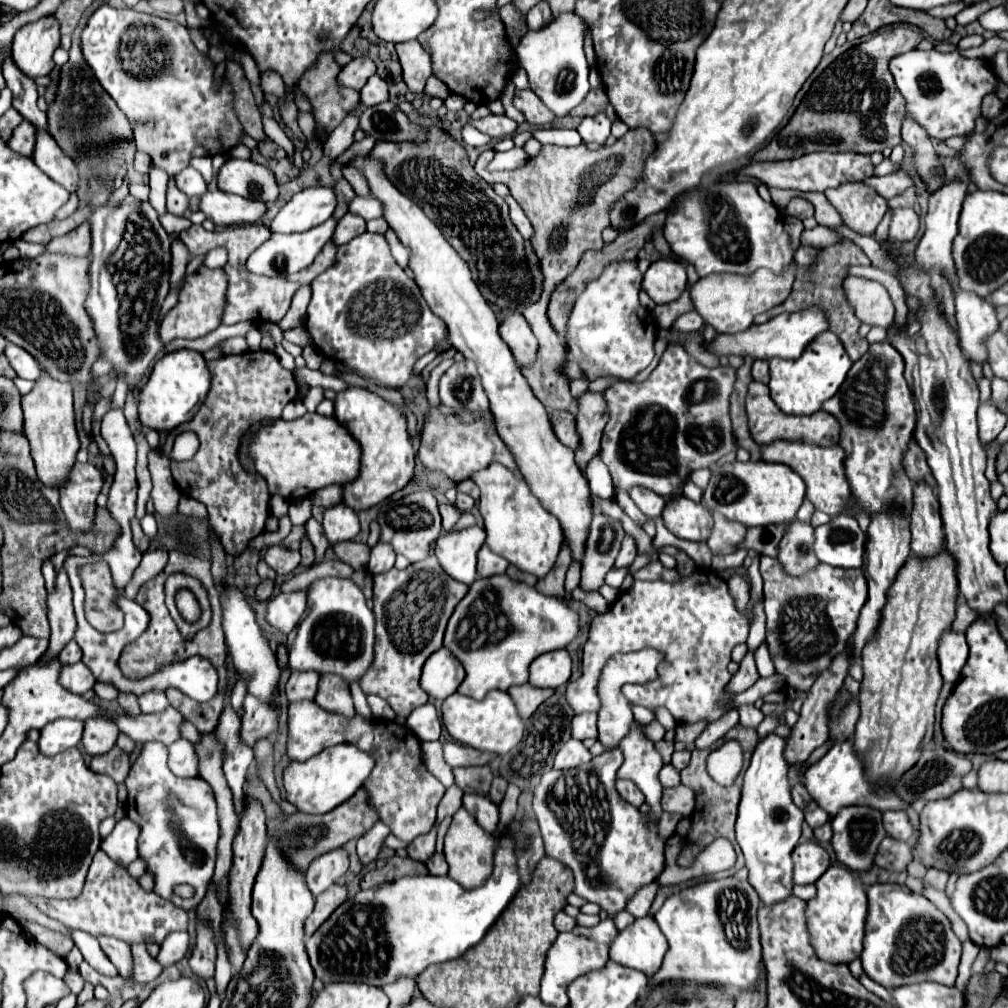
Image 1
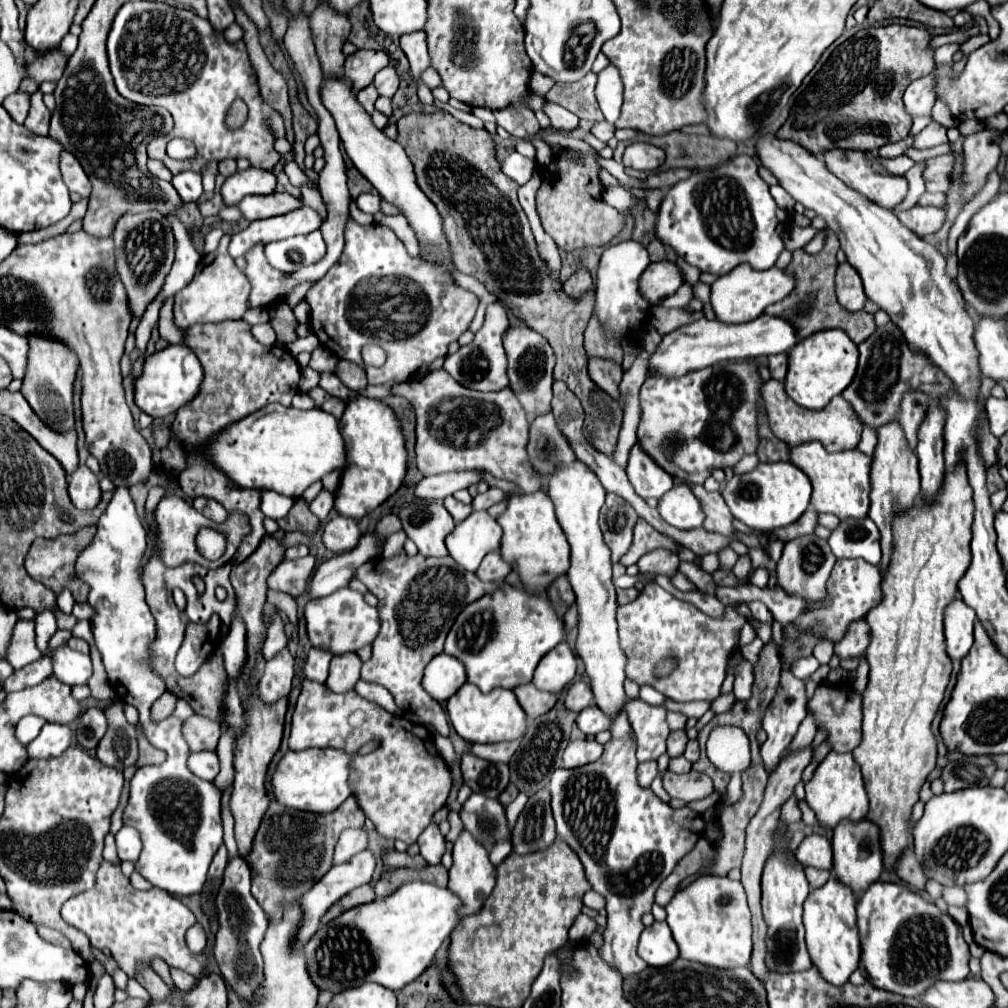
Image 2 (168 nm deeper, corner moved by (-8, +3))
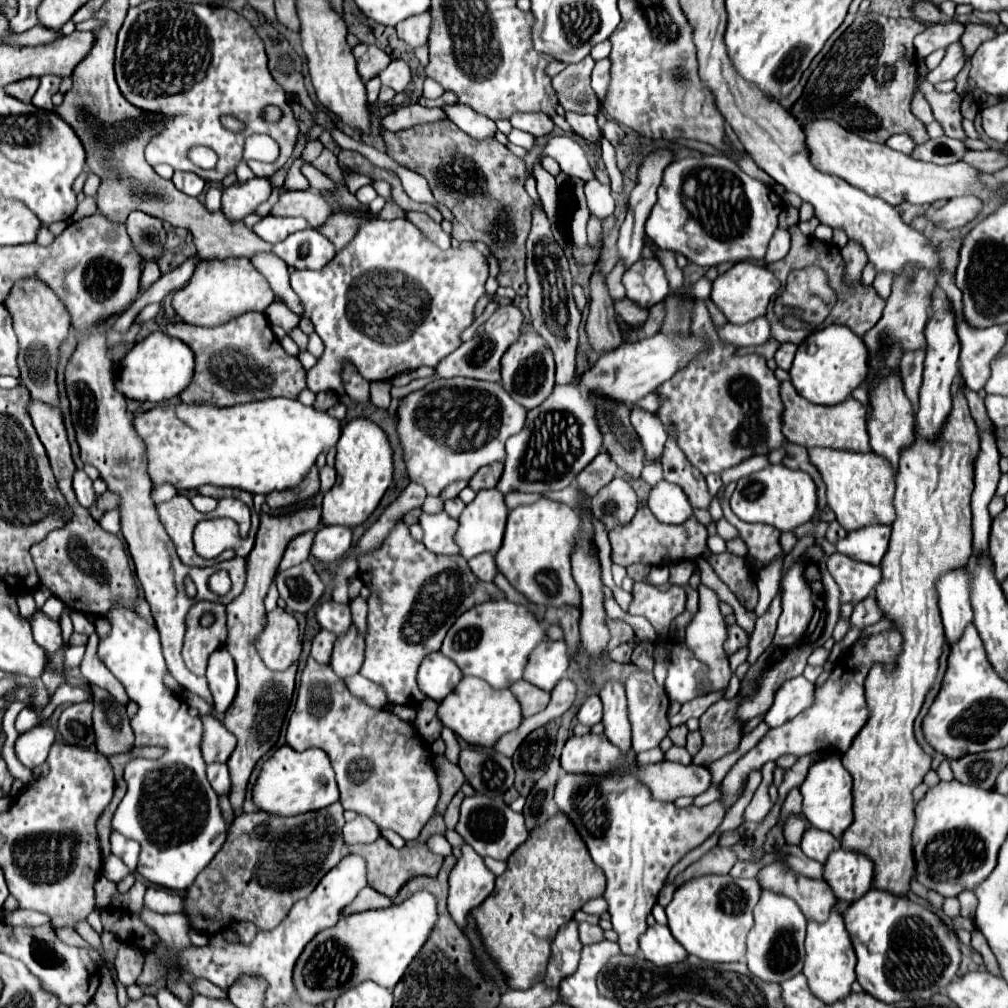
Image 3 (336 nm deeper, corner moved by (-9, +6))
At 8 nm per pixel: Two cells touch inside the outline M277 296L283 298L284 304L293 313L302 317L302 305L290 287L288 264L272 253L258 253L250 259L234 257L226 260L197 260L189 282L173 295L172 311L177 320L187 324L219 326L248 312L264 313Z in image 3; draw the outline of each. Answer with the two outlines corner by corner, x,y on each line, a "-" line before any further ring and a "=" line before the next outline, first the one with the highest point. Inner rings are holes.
258,253
250,259
256,270
268,280
273,293
282,297
284,304
298,317
302,317
302,305
298,301
297,294
290,287
288,264
272,253
=
249,258
197,260
189,282
173,295
172,311
177,320
187,324
219,326
248,312
264,313
276,301
276,297
268,280
256,270

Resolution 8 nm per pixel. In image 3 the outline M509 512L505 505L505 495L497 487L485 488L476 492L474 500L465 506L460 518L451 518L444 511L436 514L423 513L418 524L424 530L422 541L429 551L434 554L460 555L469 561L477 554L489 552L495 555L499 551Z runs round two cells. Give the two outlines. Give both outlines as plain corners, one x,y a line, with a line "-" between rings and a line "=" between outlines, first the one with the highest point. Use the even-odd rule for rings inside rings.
497,487
485,488
476,492
474,500
465,506
461,517
458,518
459,529
455,540
460,548
460,556
469,561
473,556
483,552
495,555
502,545
509,512
505,505
505,495
=
447,512
436,514
423,513
418,524
424,530
422,538
426,548
434,554
460,555
460,548
455,540
459,529
459,522
451,518

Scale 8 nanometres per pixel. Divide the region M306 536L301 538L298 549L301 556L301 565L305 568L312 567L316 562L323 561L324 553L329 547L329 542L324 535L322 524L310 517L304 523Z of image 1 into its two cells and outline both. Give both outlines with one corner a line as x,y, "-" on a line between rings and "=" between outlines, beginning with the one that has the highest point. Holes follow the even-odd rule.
310,517
309,520
304,523
304,527
306,536
309,538
309,541
312,542
315,549
315,561
323,561
324,553
329,547
329,542
326,535
324,535
322,524
316,521
314,517
=
307,536
301,538
301,544
298,549
301,556
301,565
305,568
315,565
315,549

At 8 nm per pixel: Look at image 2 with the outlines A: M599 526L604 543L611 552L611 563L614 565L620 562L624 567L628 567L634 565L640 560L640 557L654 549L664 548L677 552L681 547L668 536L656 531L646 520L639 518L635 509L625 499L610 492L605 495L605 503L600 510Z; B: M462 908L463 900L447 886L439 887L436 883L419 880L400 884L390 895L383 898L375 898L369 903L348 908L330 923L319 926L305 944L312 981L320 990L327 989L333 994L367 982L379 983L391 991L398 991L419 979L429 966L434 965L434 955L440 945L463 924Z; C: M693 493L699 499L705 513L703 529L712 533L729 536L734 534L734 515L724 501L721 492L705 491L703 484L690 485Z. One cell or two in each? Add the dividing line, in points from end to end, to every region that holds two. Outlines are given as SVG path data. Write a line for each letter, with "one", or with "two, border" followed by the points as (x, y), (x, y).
A: two, border (639, 518), (632, 530), (631, 544), (620, 561)
B: one
C: one

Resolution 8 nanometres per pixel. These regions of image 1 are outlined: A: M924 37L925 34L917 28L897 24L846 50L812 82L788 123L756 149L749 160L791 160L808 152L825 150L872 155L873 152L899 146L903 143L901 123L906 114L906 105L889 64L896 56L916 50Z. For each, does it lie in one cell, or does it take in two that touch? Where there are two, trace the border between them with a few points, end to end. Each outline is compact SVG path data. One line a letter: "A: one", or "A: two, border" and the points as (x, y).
A: one

